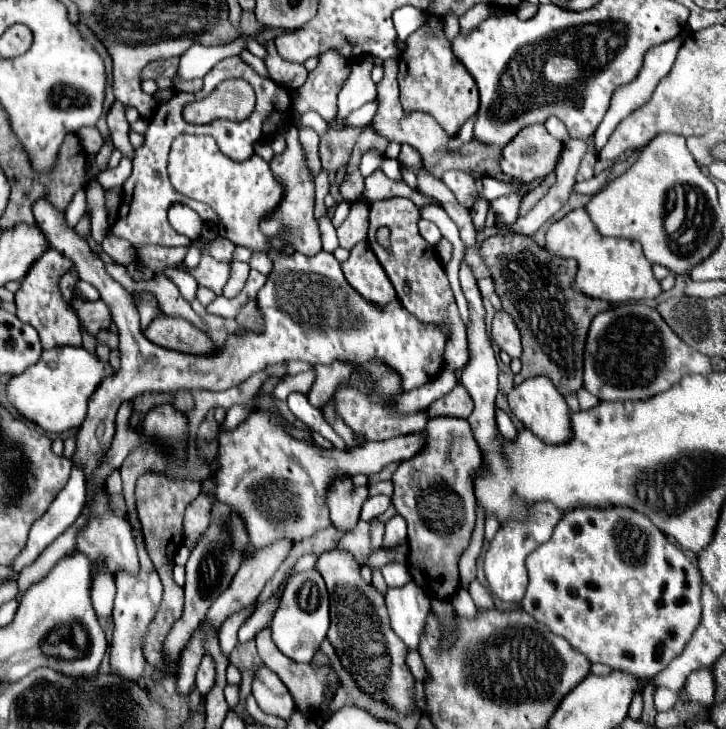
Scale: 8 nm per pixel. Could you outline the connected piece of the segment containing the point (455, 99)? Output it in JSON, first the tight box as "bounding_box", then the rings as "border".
{"bounding_box":[399,18,479,134],"border":[[[443,18],[429,20],[405,40],[405,50],[399,56],[399,90],[405,112],[421,111],[433,114],[447,134],[457,134],[465,120],[479,110],[477,84],[473,76],[457,62],[451,42],[443,31]]]}

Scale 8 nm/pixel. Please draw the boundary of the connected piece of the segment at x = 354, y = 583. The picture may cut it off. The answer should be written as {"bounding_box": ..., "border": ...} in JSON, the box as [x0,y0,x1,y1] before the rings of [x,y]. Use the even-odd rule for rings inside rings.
{"bounding_box":[315,550,415,712],"border":[[[343,550],[323,554],[315,568],[325,578],[329,590],[331,626],[327,638],[337,650],[337,656],[341,658],[345,670],[355,678],[363,692],[385,700],[387,704],[393,704],[399,712],[413,712],[415,680],[405,664],[407,646],[401,642],[401,638],[397,638],[397,634],[389,626],[383,596],[371,584],[365,584],[361,580],[357,560]]]}

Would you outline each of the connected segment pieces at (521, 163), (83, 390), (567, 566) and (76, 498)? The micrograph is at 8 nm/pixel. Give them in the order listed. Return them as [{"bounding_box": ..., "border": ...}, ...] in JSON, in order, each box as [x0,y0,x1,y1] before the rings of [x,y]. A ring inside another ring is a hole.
[{"bounding_box":[499,124,563,182],"border":[[[543,124],[525,126],[525,130],[519,130],[517,138],[513,138],[513,142],[501,150],[499,164],[509,164],[511,176],[517,176],[523,182],[533,182],[555,170],[561,148],[563,142],[553,138]],[[529,146],[535,148],[535,154],[527,158],[523,156],[523,150]]]},{"bounding_box":[7,346,113,434],"border":[[[59,346],[45,350],[41,360],[27,368],[21,376],[13,376],[7,384],[9,402],[31,422],[45,432],[61,434],[65,430],[79,428],[87,416],[87,402],[103,378],[113,376],[109,362],[99,360],[83,346]]]},{"bounding_box":[521,508,701,678],"border":[[[581,508],[565,514],[553,536],[527,558],[527,570],[529,586],[521,600],[527,614],[565,638],[589,662],[625,670],[637,678],[653,678],[665,670],[701,620],[699,568],[647,516],[631,508]]]},{"bounding_box":[11,464,85,572],"border":[[[73,464],[67,486],[49,506],[47,514],[33,524],[27,548],[17,556],[11,570],[21,572],[25,566],[31,566],[37,560],[37,556],[45,550],[45,546],[49,546],[49,542],[53,542],[61,532],[65,532],[75,522],[75,518],[83,508],[83,502],[85,502],[85,470],[83,466]]]}]

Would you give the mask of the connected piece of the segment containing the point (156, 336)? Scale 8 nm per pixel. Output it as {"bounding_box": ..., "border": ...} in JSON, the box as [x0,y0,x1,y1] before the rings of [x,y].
{"bounding_box":[145,318,219,356],"border":[[[155,318],[145,330],[145,338],[157,346],[193,356],[209,356],[219,350],[219,346],[211,338],[207,338],[201,330],[197,330],[183,318]]]}

